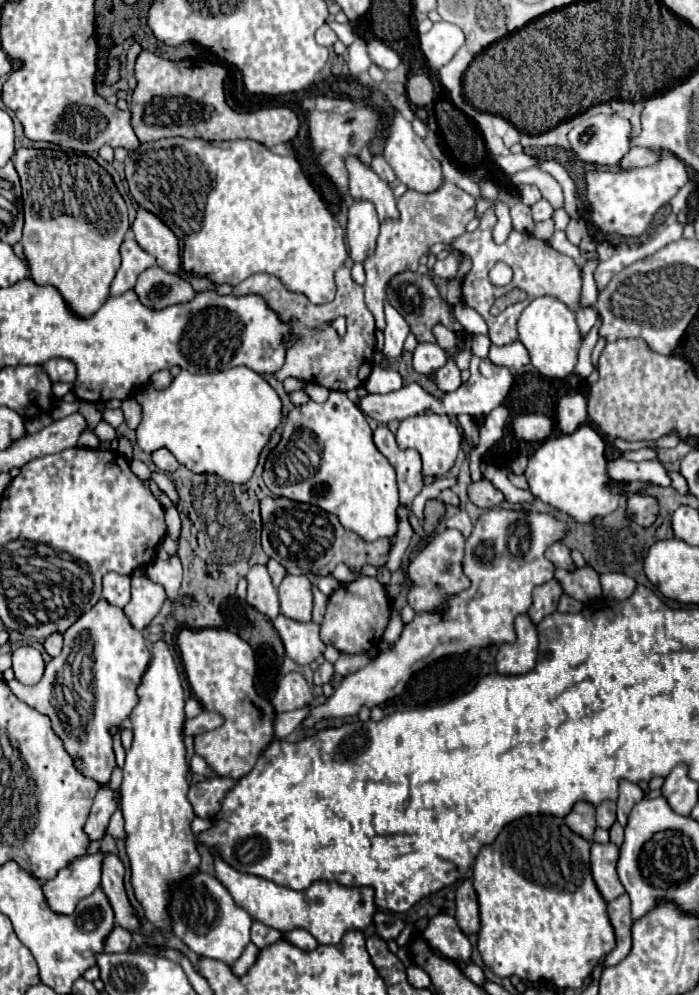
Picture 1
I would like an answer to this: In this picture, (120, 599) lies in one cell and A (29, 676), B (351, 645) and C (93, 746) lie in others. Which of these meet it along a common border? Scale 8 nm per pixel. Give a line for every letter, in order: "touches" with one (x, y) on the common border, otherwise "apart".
A: apart
B: apart
C: touches (111, 603)

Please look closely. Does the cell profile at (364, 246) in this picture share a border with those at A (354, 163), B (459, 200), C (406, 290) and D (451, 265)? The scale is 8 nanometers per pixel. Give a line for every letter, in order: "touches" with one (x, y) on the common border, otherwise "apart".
A: touches (374, 207)
B: touches (376, 243)
C: apart
D: apart

